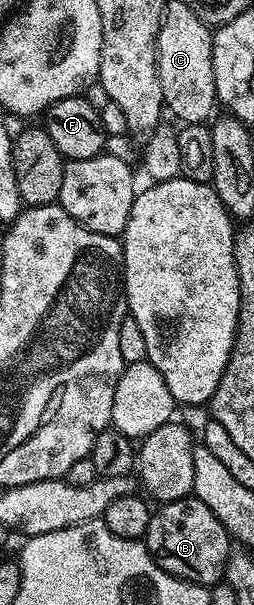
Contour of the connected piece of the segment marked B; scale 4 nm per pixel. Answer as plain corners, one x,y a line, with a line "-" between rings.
198,498
159,504
152,512
143,542
147,543
153,561
179,579
189,579
191,583
199,583
209,589
224,579
230,554
230,536
222,521
218,521
218,517
214,517
214,513
210,513
210,509
206,509

